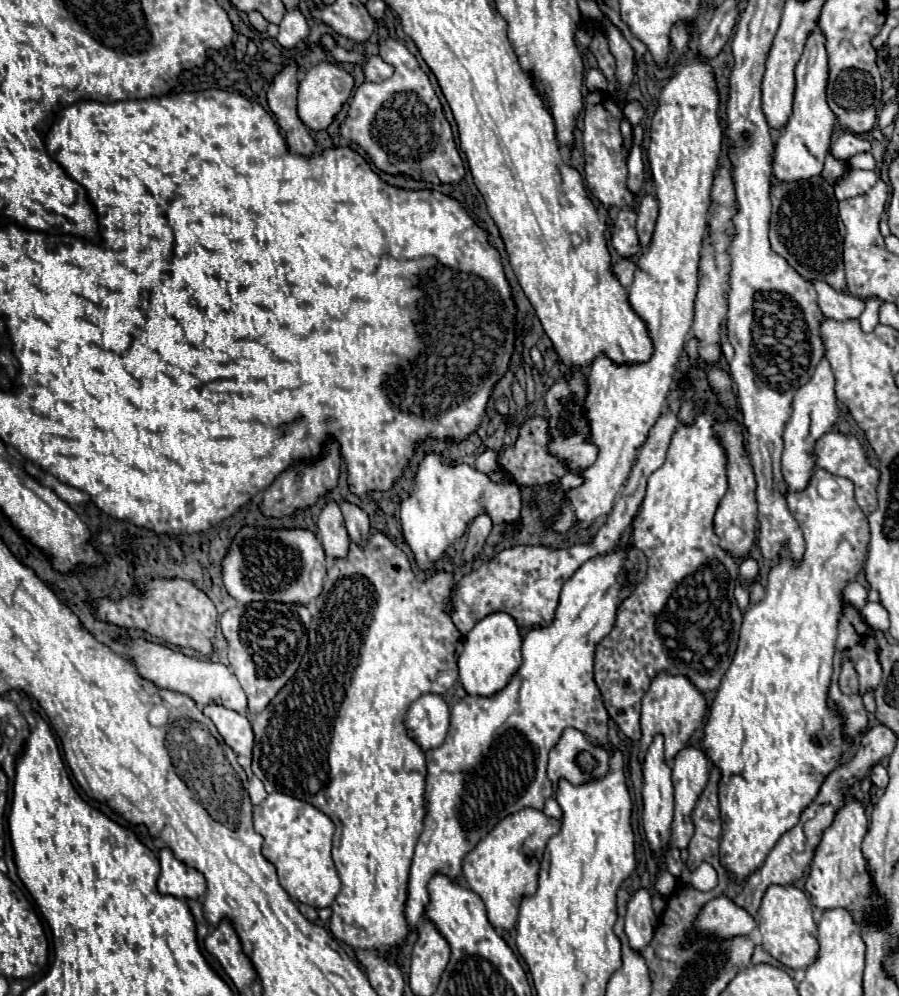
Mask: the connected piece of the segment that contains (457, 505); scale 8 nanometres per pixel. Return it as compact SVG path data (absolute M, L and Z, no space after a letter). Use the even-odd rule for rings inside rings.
M426 455L418 467L414 493L402 501L400 525L406 543L412 549L414 563L422 571L432 571L450 545L454 545L466 531L468 523L480 513L488 515L494 525L512 523L520 517L522 497L514 483L496 485L486 473L468 465L450 467L442 463L440 455Z

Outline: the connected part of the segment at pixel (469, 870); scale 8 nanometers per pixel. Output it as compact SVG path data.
M522 809L522 811L502 819L464 857L464 877L468 881L468 887L482 897L486 911L488 911L488 919L496 929L510 931L516 925L520 901L526 895L536 893L540 857L544 855L544 845L558 831L560 831L558 819L546 817L542 811Z

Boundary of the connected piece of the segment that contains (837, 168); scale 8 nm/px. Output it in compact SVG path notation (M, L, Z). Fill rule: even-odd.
M828 151L828 157L826 157L826 161L824 161L822 177L824 177L830 185L836 185L836 183L846 175L846 171L848 171L848 163L832 157L832 151Z

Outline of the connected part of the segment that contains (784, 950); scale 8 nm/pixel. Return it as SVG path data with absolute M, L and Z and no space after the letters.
M770 885L758 909L758 929L762 933L762 947L790 969L806 969L814 963L818 953L818 931L812 919L808 897L794 885Z

